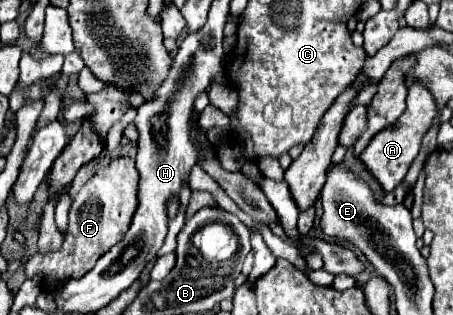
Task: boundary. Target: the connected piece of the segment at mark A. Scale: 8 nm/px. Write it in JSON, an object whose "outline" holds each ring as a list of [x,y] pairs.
{"outline":[[[419,84],[408,88],[406,104],[406,110],[399,116],[399,120],[397,120],[393,126],[389,126],[389,128],[385,128],[385,130],[381,130],[379,134],[375,134],[373,140],[369,142],[369,146],[367,146],[367,148],[363,150],[363,154],[359,156],[359,160],[361,160],[361,162],[365,164],[365,168],[375,176],[375,180],[381,184],[381,188],[383,188],[385,192],[395,190],[395,188],[403,182],[403,178],[405,178],[405,174],[407,174],[407,170],[409,170],[413,158],[415,158],[417,152],[419,152],[421,138],[425,136],[425,132],[429,130],[433,118],[437,116],[435,100],[433,100],[431,92],[425,90],[425,88],[419,86]]]}

